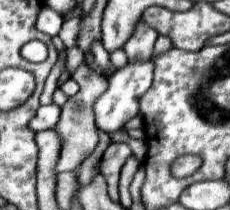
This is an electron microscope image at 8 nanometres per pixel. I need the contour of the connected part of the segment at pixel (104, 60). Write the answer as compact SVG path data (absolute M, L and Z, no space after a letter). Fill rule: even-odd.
M98 43L98 45L96 45L92 51L94 51L96 65L98 65L98 67L100 67L100 69L106 73L106 77L108 77L108 75L112 75L112 71L116 71L116 69L114 69L114 65L110 63L110 55L108 55L108 51L104 49L103 44Z

